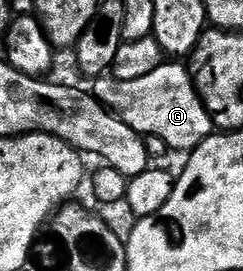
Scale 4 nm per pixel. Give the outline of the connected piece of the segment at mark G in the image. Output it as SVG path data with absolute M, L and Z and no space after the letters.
M178 60L163 61L161 66L136 80L121 81L113 76L93 79L92 93L107 110L122 118L128 128L150 140L159 138L174 150L195 150L216 130L190 78L189 69Z

